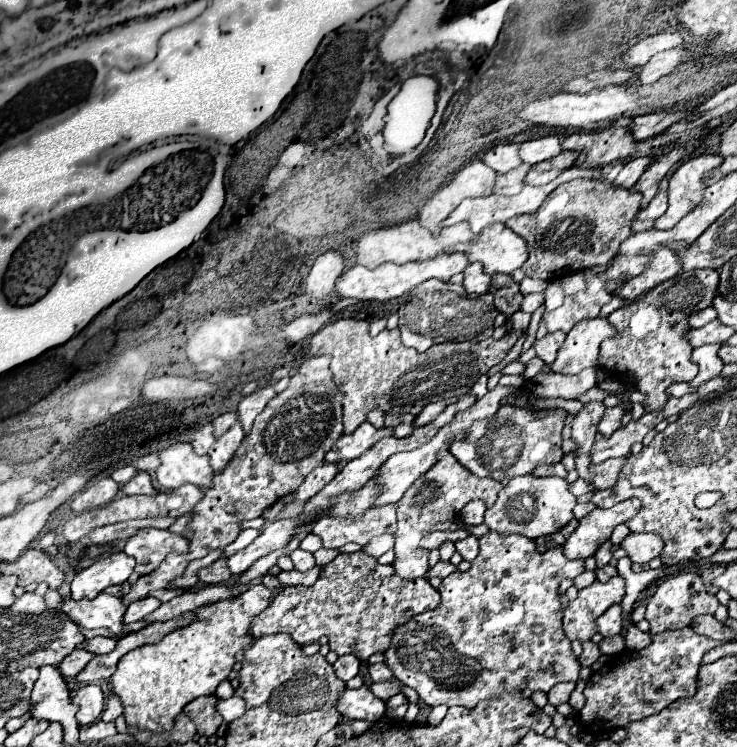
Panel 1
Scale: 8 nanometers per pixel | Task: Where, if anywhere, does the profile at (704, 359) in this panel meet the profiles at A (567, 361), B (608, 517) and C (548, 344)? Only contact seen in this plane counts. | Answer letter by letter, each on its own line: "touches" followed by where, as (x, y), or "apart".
A: apart
B: apart
C: apart

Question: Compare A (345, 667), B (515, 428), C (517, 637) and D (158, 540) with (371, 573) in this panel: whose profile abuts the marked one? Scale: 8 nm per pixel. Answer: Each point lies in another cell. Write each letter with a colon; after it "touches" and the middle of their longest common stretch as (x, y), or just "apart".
A: touches (352, 654)
B: apart
C: touches (411, 618)
D: apart

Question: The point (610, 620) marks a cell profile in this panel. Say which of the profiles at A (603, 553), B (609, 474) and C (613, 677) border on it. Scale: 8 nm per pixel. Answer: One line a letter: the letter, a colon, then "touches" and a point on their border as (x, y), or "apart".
A: apart
B: apart
C: apart

